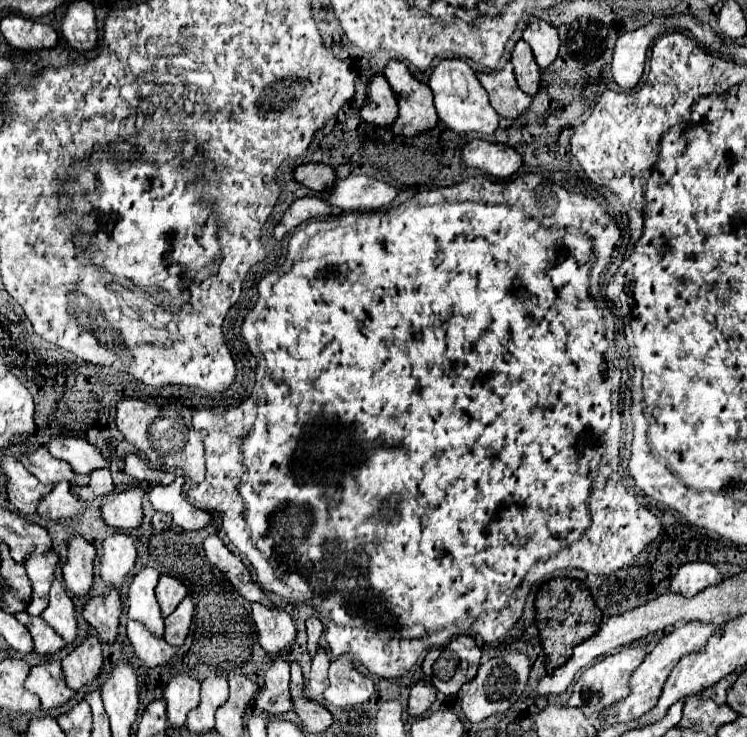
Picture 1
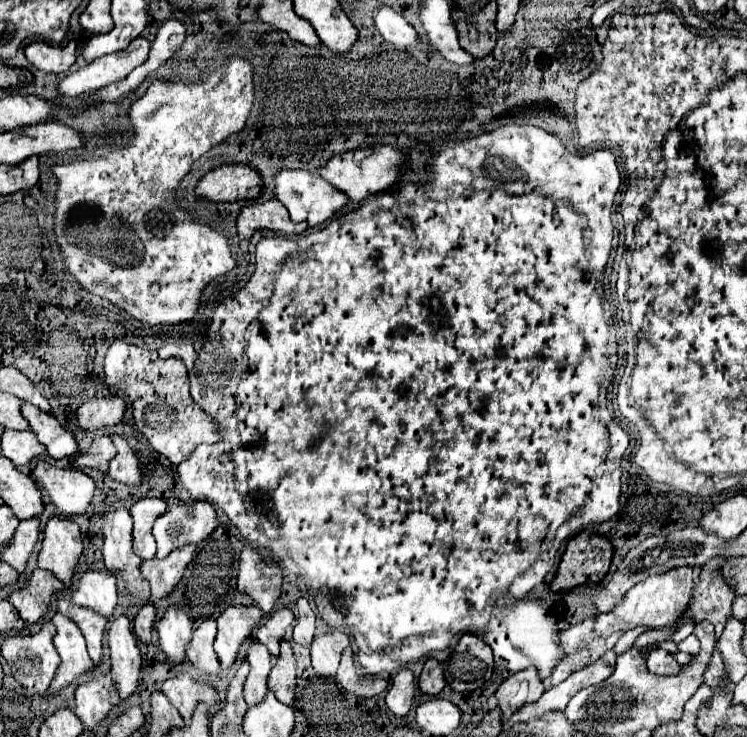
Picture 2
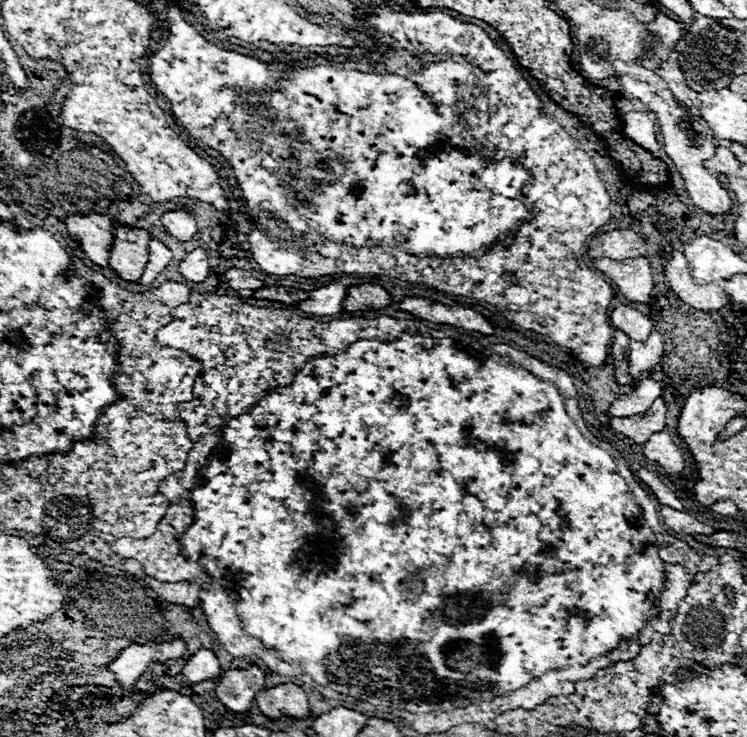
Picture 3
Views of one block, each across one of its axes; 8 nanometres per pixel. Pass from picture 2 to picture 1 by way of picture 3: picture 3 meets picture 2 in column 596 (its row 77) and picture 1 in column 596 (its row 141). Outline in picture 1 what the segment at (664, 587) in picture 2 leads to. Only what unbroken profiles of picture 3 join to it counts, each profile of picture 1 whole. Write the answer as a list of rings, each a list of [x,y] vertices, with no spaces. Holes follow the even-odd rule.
[[[648,644],[646,646],[634,646],[634,648],[626,648],[622,652],[610,654],[606,658],[602,658],[600,662],[592,664],[582,676],[580,680],[574,684],[574,690],[568,698],[568,706],[576,706],[580,708],[586,716],[596,716],[600,710],[612,706],[614,702],[622,700],[628,694],[628,680],[632,676],[632,672],[642,664],[644,656],[648,654]]]

